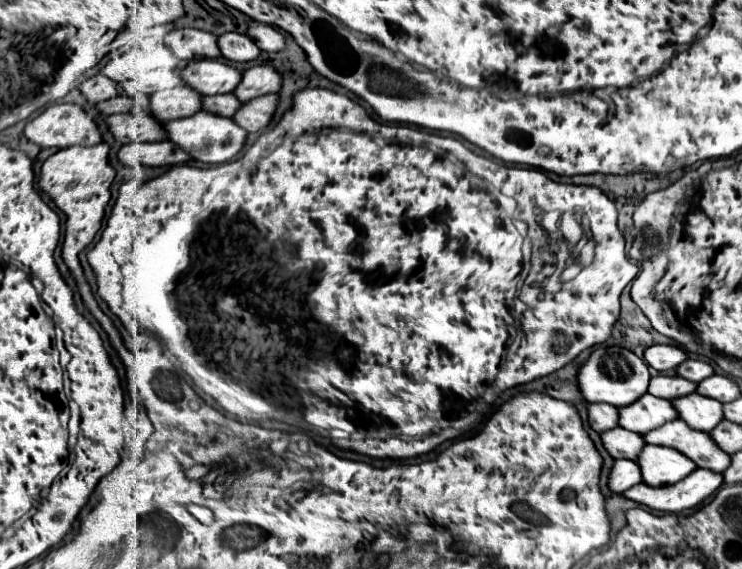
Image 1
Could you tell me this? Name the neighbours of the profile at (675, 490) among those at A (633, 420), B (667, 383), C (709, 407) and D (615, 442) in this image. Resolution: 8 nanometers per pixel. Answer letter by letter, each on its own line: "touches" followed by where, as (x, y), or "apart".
A: apart
B: apart
C: apart
D: apart

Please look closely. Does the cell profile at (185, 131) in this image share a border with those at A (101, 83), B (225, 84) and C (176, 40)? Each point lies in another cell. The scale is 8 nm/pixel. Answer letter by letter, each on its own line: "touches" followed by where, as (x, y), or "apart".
A: apart
B: apart
C: apart

